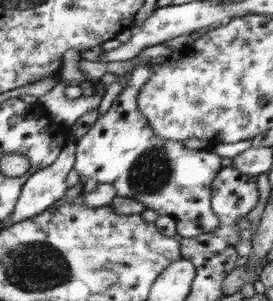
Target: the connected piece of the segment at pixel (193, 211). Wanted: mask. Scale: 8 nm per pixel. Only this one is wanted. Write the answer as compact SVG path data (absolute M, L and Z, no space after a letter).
M148 58L123 78L123 89L106 114L99 114L91 129L77 142L74 169L83 184L88 178L112 184L120 197L129 197L175 221L183 238L214 231L219 219L211 208L211 185L223 168L220 157L210 149L185 148L182 141L160 139L138 111L138 92L151 74Z

